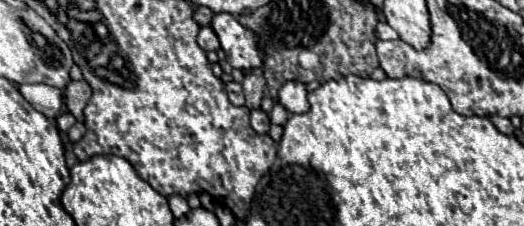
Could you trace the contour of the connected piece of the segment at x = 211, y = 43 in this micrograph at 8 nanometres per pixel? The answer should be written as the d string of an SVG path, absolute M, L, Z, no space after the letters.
M210 26L200 28L196 42L198 42L198 46L200 46L202 50L206 50L206 52L220 48L220 42L218 42L218 38L216 38L216 34L214 34L214 30L212 30Z

